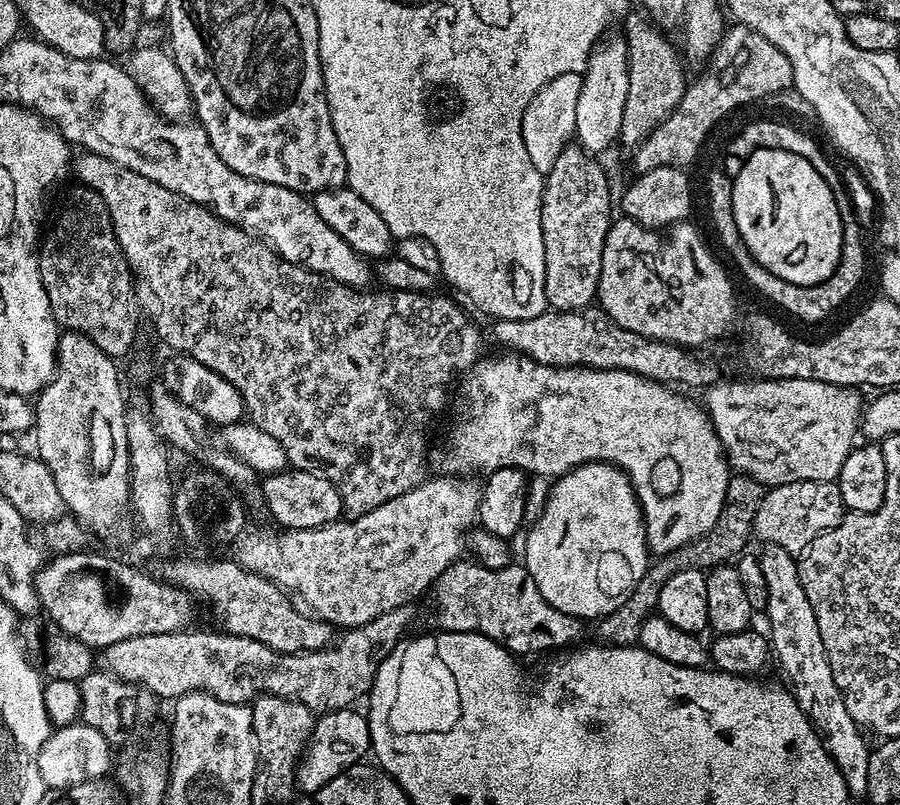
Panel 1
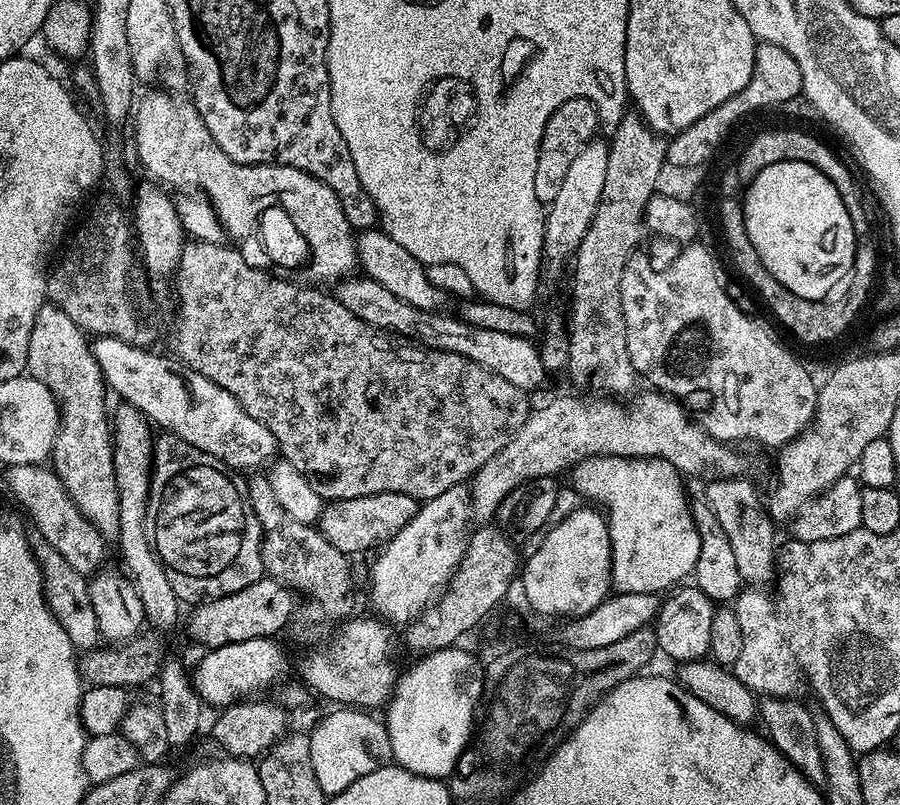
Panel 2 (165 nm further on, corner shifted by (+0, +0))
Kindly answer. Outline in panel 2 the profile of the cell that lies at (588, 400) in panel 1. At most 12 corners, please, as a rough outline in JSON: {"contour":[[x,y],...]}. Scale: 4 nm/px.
{"contour":[[599,455],[572,488],[608,507],[612,588],[664,594],[693,575],[685,477]]}

